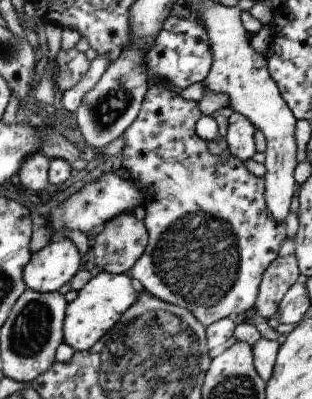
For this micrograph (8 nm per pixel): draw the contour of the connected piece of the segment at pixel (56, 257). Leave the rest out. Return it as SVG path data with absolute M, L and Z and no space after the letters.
M67 237L52 238L24 267L24 284L40 293L53 292L80 269L81 257Z

